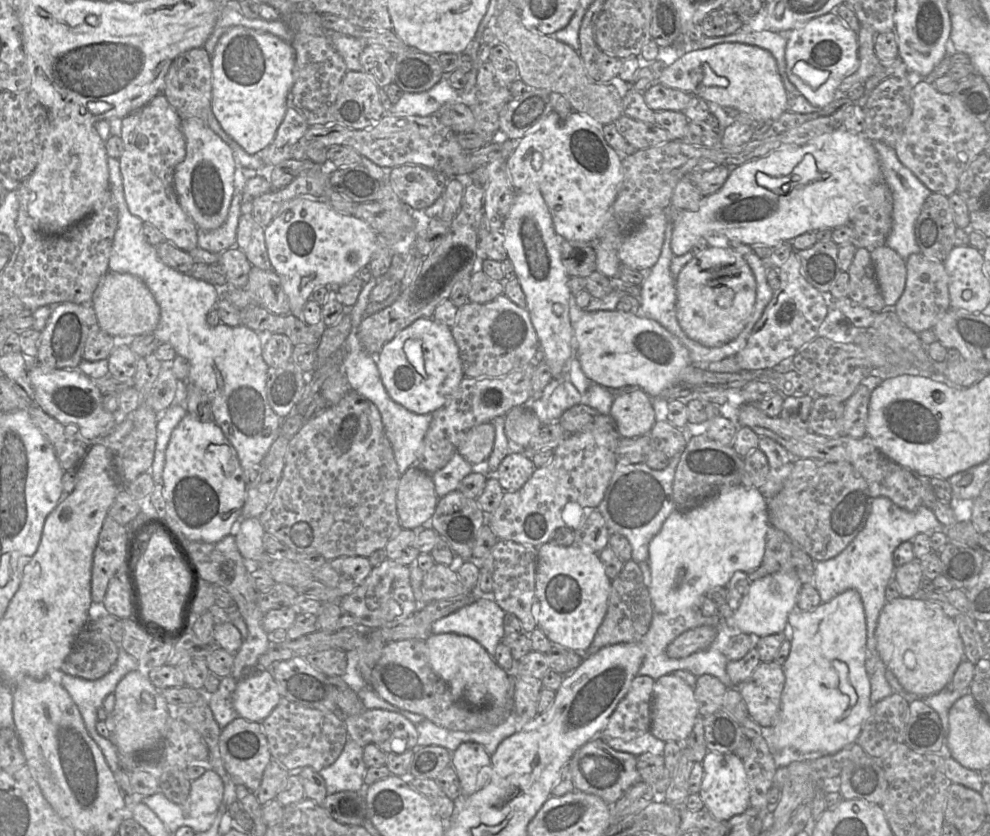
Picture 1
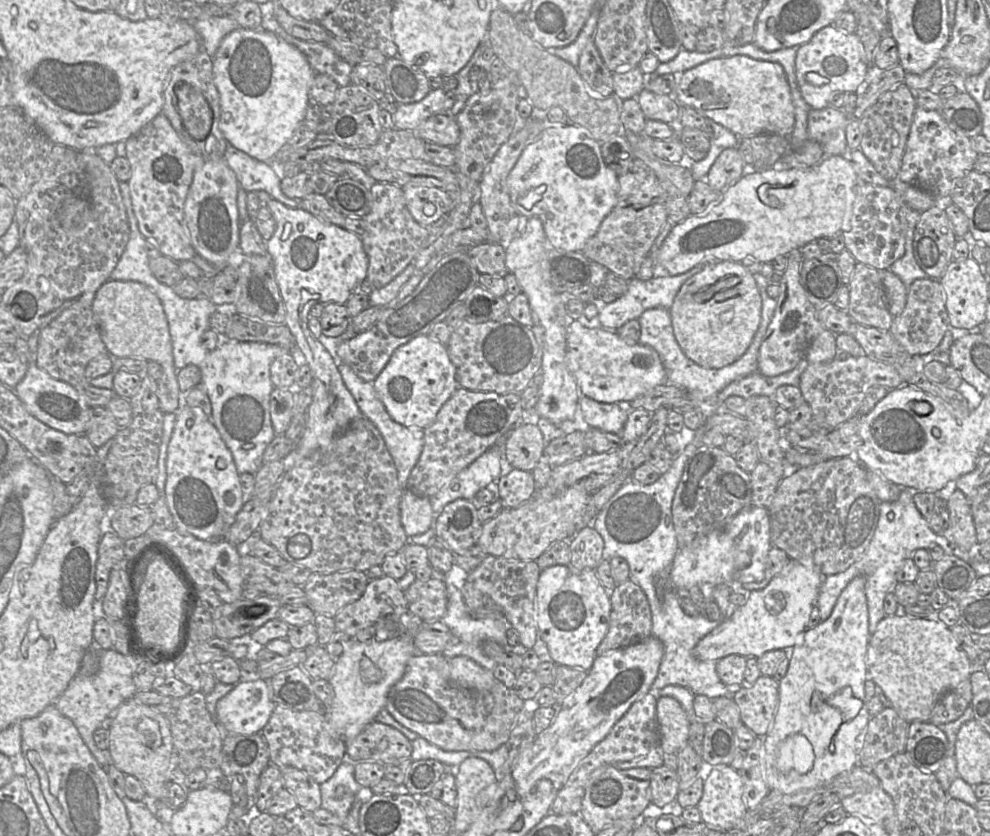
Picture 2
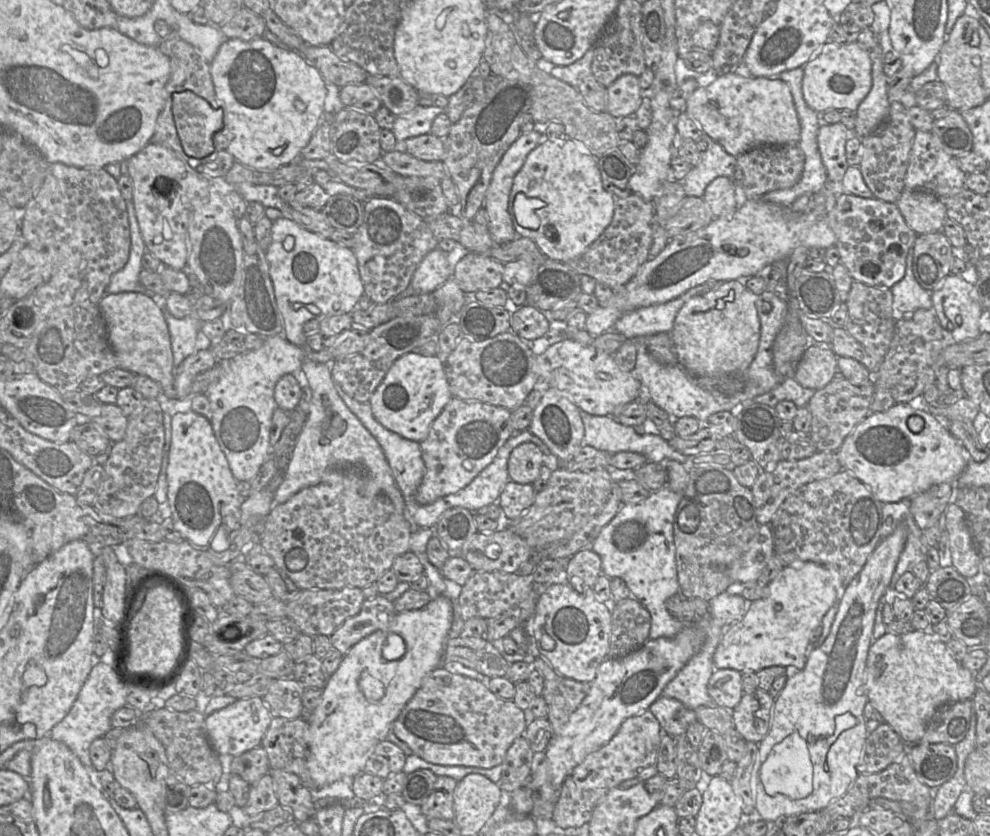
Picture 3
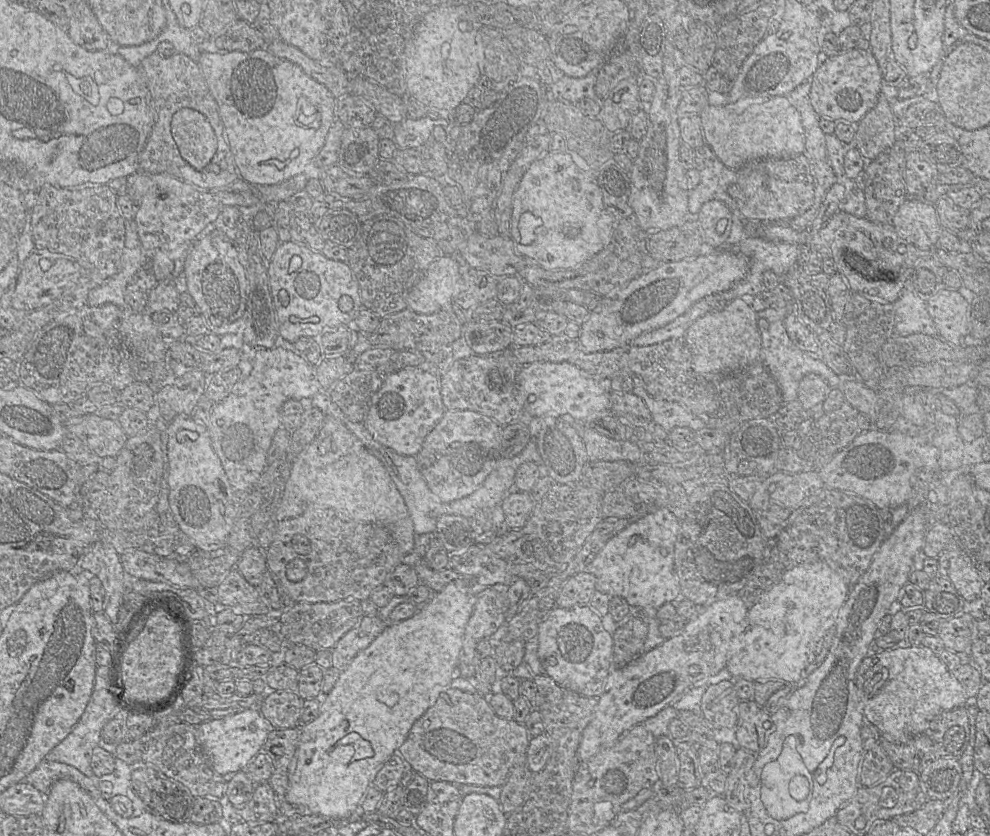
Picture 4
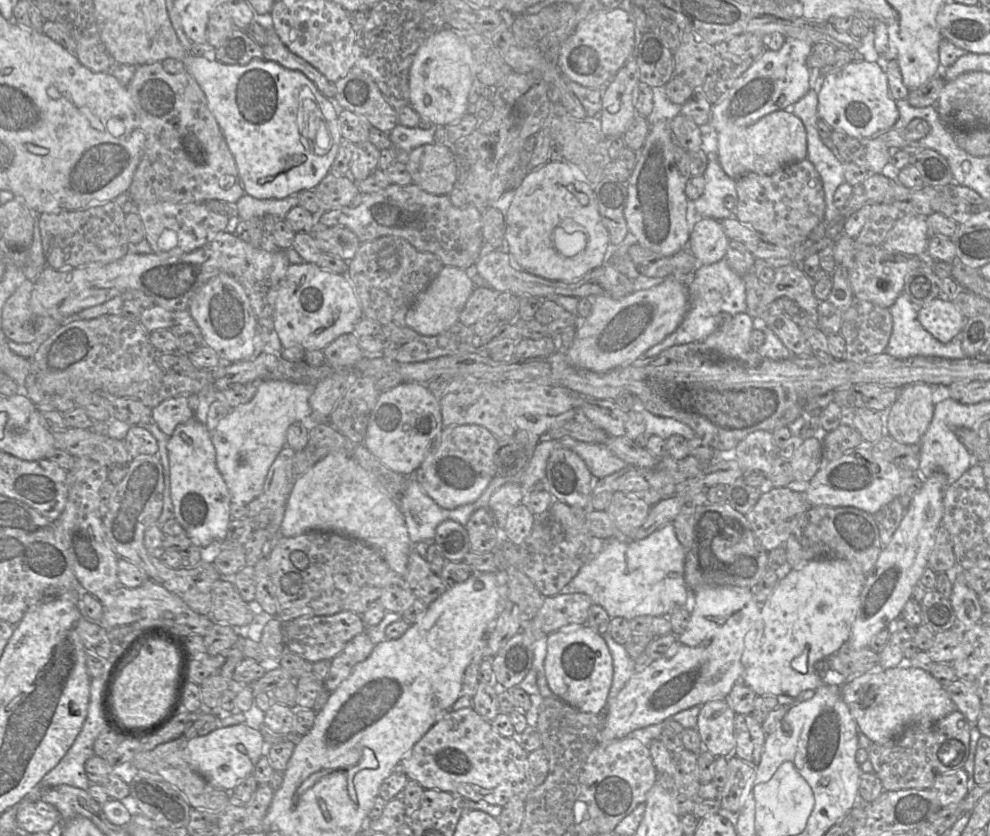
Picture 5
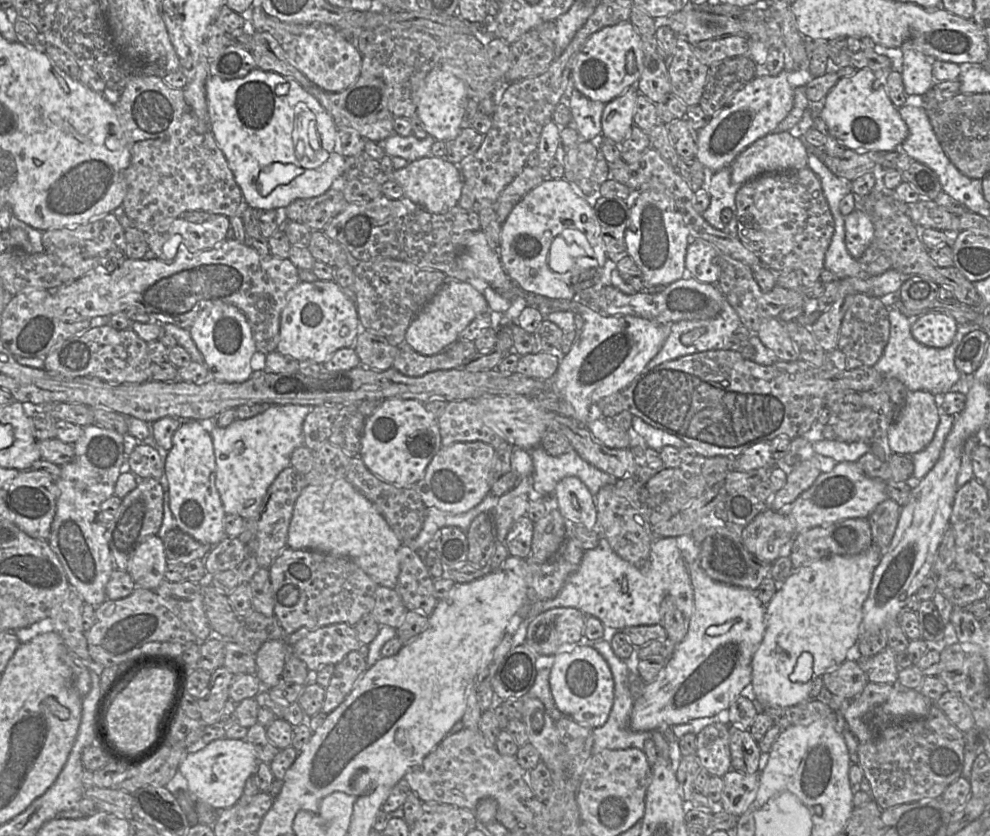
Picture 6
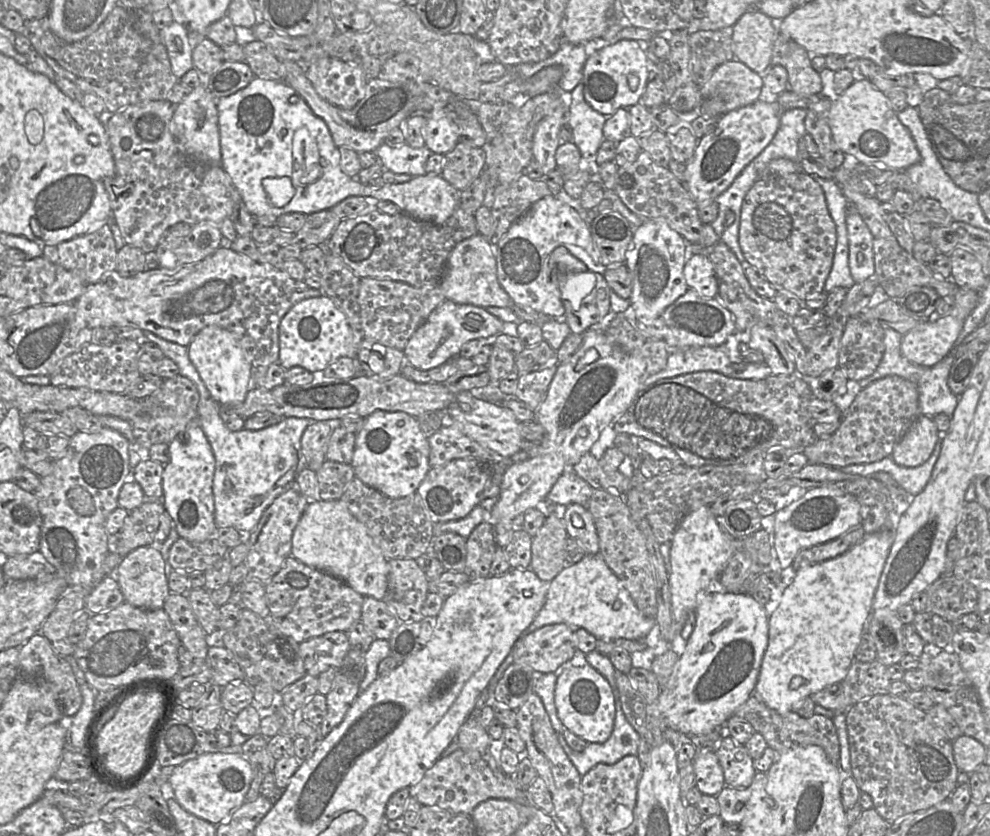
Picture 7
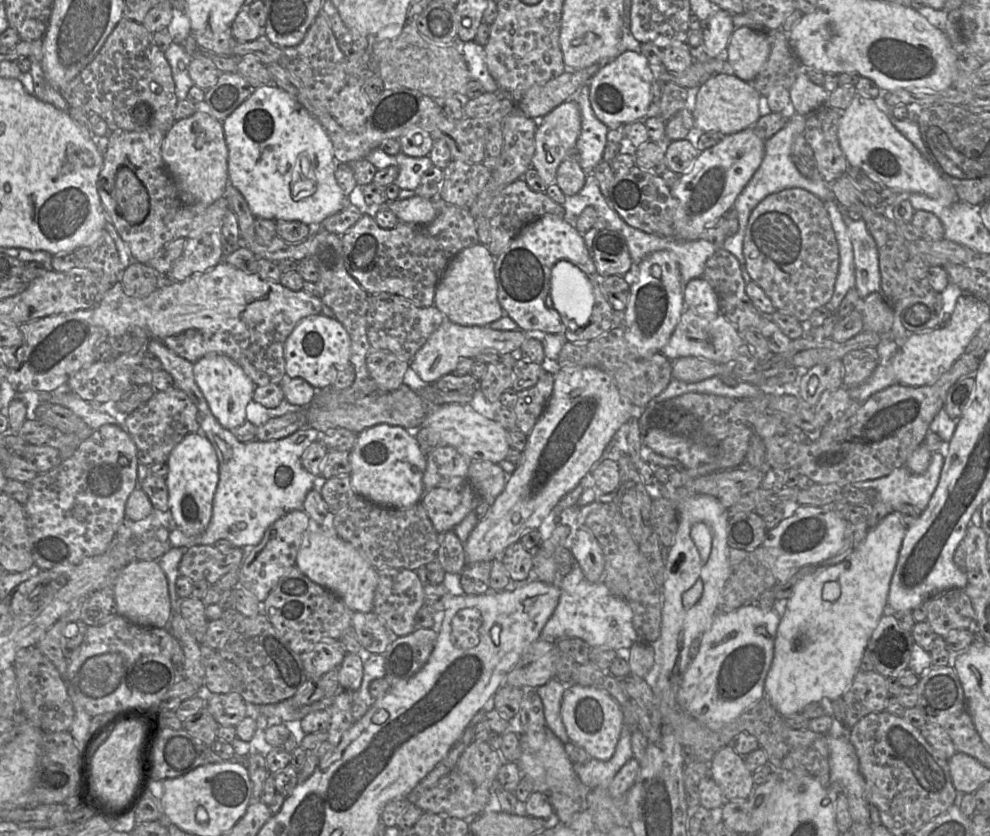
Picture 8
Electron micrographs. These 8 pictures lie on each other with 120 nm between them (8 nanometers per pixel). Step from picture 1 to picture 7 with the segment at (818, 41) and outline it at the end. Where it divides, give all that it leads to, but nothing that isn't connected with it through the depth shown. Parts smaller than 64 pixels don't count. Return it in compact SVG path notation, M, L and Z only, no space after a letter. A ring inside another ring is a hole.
M867 78L854 81L835 97L830 110L830 128L837 146L845 154L855 157L859 163L880 169L905 171L920 161L916 144L891 108L888 97Z

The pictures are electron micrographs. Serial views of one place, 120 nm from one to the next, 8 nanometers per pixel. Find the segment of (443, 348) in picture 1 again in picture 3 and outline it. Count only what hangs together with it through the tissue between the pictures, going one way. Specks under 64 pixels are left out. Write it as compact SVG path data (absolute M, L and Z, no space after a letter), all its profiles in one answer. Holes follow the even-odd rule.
M412 351L404 354L393 363L387 375L372 395L370 405L375 419L385 428L405 439L421 443L427 438L432 423L452 397L443 362L436 355L423 356Z

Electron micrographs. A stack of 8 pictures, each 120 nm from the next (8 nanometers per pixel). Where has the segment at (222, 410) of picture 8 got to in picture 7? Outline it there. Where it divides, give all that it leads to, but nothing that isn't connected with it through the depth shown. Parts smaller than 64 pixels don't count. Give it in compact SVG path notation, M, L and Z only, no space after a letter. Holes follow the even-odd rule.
M207 326L196 334L188 350L193 366L215 402L220 406L230 406L245 400L253 367L230 331Z

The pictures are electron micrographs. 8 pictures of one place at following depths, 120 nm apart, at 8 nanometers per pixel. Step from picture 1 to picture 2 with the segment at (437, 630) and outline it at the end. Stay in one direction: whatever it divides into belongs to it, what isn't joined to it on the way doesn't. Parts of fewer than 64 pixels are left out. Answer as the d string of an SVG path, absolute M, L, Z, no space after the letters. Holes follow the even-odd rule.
M433 570L432 576L436 576L442 579L445 583L447 591L447 598L448 598L447 610L445 615L440 619L440 621L444 625L446 625L450 629L451 633L459 640L459 642L455 646L444 650L443 655L447 660L456 656L466 656L475 661L478 665L480 665L484 669L492 671L497 664L495 663L494 660L485 656L482 651L482 644L487 640L494 641L499 645L503 646L508 651L511 651L517 655L522 656L526 652L527 649L521 643L519 643L517 646L514 647L511 647L509 645L506 633L507 627L509 626L508 621L501 621L493 618L474 619L470 615L471 610L467 608L464 602L461 590L458 590L449 581L449 579L447 579L446 574Z

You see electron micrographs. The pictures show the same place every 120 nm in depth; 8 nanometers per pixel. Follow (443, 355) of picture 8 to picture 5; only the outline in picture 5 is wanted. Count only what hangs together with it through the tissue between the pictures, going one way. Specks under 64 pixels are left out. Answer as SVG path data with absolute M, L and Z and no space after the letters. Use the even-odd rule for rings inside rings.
M443 266L439 274L416 298L406 314L406 326L424 336L436 336L459 321L475 285L468 273L454 266Z

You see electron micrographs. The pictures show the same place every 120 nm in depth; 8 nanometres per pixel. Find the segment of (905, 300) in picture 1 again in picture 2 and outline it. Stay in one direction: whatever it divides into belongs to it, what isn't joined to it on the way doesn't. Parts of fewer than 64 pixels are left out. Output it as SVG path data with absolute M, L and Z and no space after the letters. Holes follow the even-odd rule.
M929 277L915 280L908 289L903 311L893 318L890 332L894 339L911 355L926 355L939 347L948 328L949 317L941 281Z

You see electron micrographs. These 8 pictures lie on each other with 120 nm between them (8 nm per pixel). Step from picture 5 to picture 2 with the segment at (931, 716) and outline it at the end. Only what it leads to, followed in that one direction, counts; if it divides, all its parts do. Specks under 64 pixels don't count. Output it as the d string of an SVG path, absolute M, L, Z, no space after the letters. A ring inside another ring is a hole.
M898 614L884 616L870 636L866 668L868 677L884 692L891 707L908 723L929 721L940 698L971 676L970 661L966 653L959 646L951 629L941 620Z

